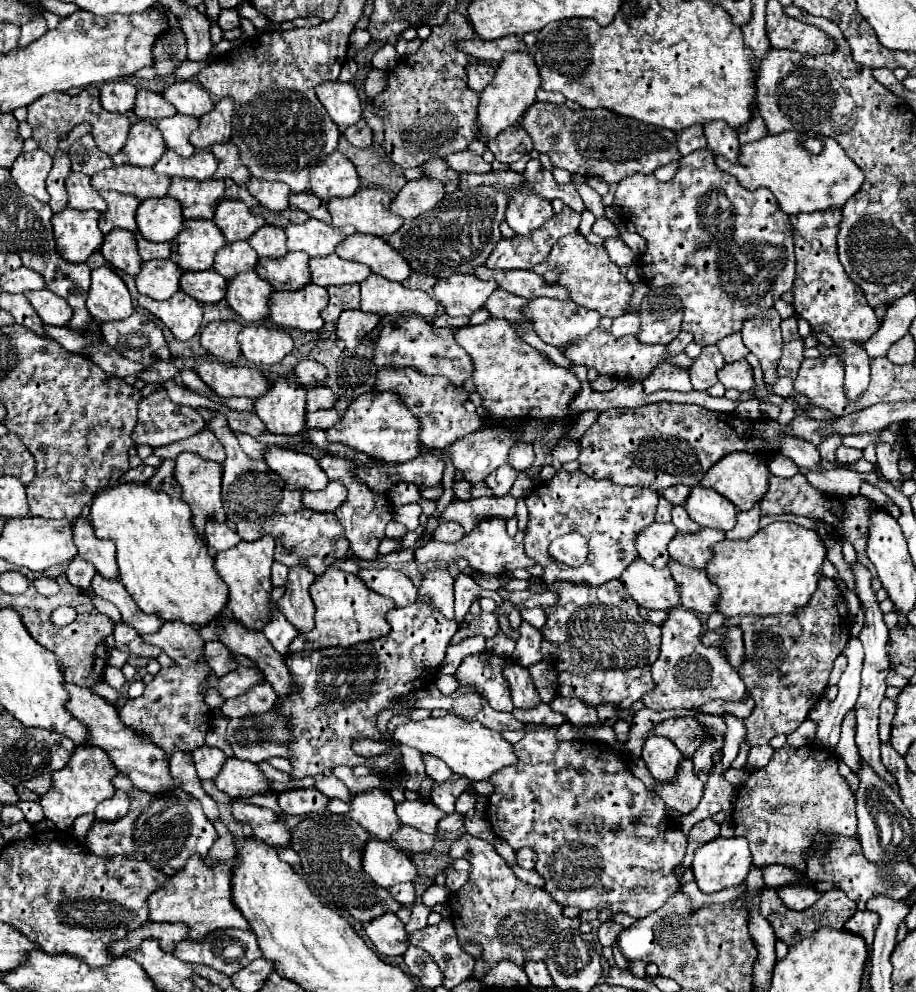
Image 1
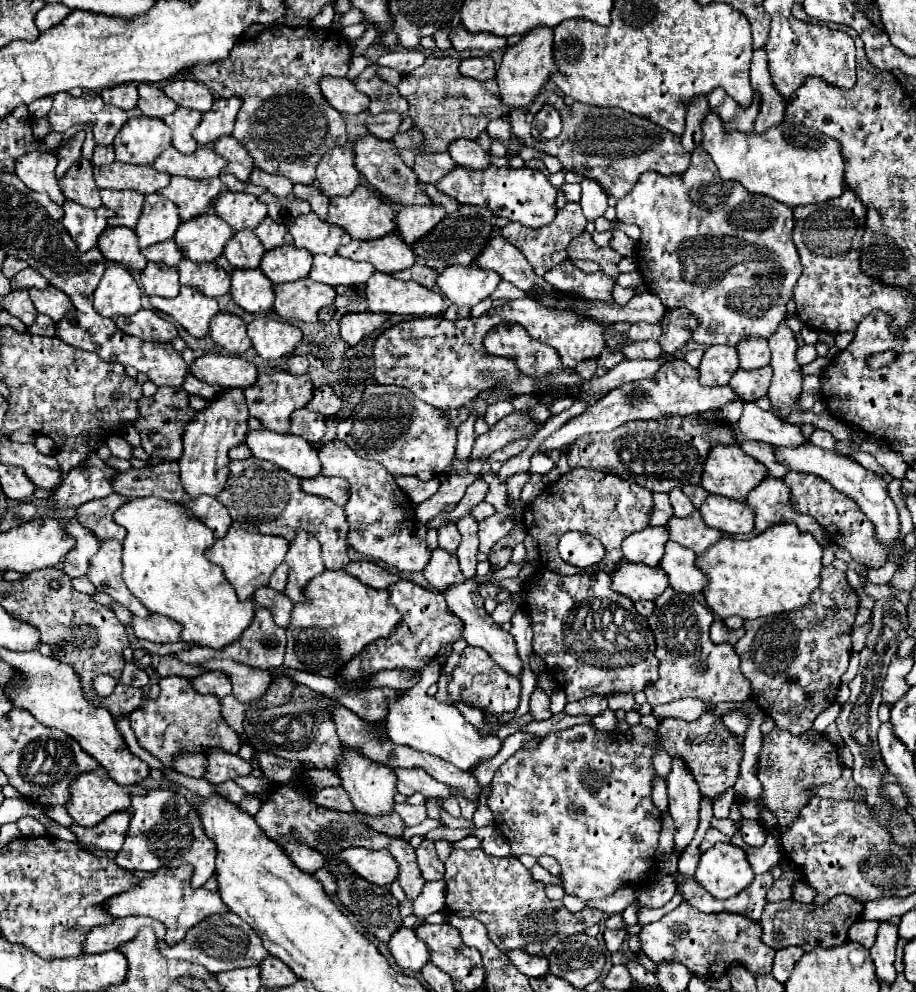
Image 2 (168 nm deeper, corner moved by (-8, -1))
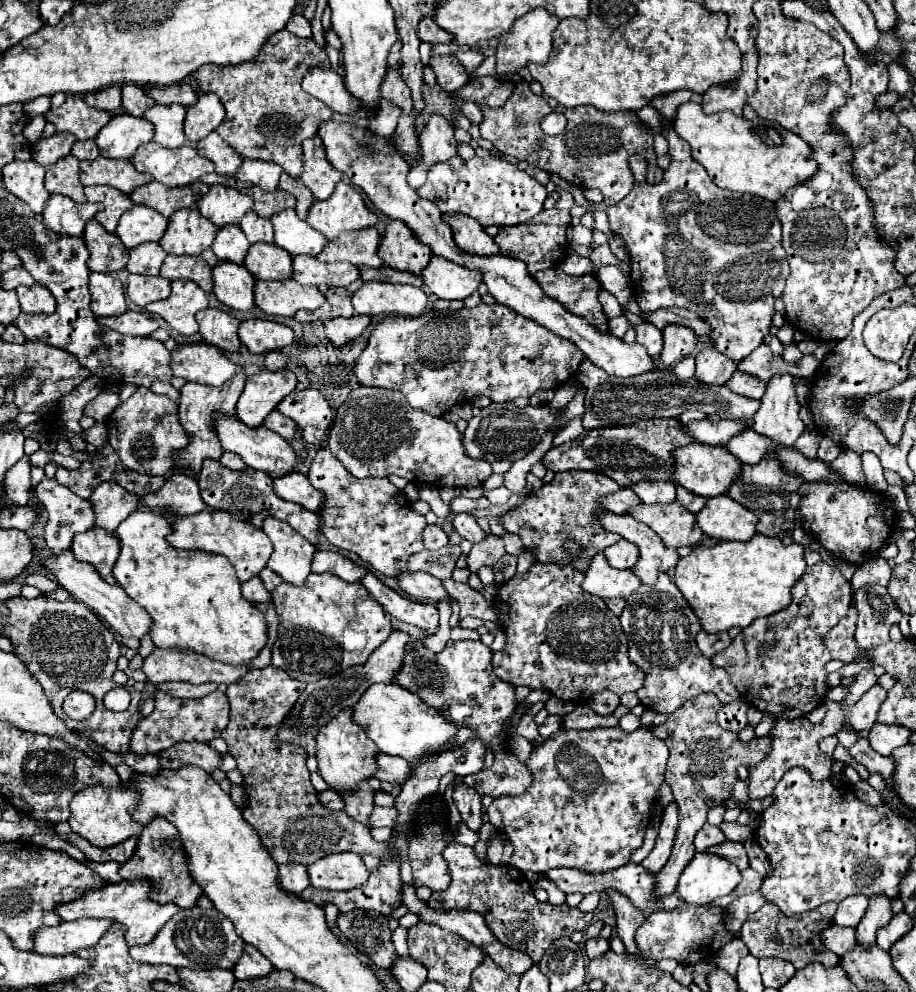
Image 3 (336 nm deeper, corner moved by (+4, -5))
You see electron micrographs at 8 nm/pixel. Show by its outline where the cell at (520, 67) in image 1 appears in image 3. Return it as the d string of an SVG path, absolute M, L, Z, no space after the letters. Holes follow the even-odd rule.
M536 8L528 12L528 16L522 16L520 20L516 20L512 28L504 36L500 36L500 42L496 48L496 72L508 74L508 72L518 72L528 62L536 62L536 64L548 62L548 54L552 50L552 32L556 30L558 24L560 20L544 12L544 8Z

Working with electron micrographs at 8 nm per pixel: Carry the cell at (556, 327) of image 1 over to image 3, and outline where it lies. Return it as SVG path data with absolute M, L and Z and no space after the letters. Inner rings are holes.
M480 302L476 308L428 310L416 318L384 318L358 356L354 374L362 386L398 390L412 408L442 416L452 406L482 394L492 402L510 402L538 390L554 390L576 376L582 360L584 354L570 340L540 328L534 320L502 304Z

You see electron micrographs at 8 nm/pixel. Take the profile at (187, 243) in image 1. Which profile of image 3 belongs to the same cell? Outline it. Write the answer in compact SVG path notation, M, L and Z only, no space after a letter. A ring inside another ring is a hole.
M180 208L168 218L168 228L160 246L168 254L198 256L202 250L212 246L216 232L216 224L204 218L198 208Z

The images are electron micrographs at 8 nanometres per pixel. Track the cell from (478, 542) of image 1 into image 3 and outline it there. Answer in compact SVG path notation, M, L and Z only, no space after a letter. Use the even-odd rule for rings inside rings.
M460 512L460 514L456 514L456 518L454 518L454 528L456 528L456 532L462 536L462 538L466 538L466 540L470 540L470 542L480 542L480 540L484 540L484 532L480 530L480 526L476 524L476 518L470 514L470 512Z

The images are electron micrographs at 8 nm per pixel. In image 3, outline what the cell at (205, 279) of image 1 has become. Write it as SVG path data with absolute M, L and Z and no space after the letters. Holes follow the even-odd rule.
M168 254L162 268L160 276L172 280L192 280L196 282L202 290L212 292L212 272L210 266L200 258L200 256L172 256Z

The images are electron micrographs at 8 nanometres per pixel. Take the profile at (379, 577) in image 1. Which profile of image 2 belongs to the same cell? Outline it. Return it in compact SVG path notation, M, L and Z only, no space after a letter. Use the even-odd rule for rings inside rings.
M368 560L350 562L344 570L348 574L356 576L358 580L362 580L362 584L370 584L376 590L388 590L392 584L396 584L396 580L400 580L398 574L392 574L386 568L382 568L374 562L368 562Z

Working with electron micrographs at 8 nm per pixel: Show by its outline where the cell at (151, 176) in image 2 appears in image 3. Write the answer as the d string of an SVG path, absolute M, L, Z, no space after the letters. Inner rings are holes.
M98 156L96 160L80 162L80 182L84 186L104 184L130 194L134 188L144 186L150 180L152 176L136 172L130 160L112 160L112 158Z

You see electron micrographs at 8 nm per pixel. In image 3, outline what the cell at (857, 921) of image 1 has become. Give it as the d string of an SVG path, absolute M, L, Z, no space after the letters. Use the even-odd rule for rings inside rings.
M832 924L830 928L826 928L822 932L822 942L828 950L832 950L838 956L844 956L846 952L850 952L856 946L856 932L854 928L842 928Z

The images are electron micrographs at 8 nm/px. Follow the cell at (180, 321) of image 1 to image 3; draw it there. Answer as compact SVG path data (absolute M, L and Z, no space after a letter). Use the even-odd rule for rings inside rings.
M190 280L172 282L172 294L166 300L152 302L146 306L150 314L162 316L170 328L182 336L192 336L198 332L196 312L208 308L208 294Z

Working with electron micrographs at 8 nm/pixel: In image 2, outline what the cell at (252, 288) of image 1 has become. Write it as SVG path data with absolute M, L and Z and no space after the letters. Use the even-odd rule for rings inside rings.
M234 270L230 294L234 302L250 314L268 312L274 304L274 284L256 270Z

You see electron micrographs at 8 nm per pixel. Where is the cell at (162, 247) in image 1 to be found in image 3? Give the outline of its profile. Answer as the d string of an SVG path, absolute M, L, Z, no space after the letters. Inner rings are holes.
M140 244L132 250L128 250L126 270L130 274L156 276L164 258L166 258L166 252L162 250L160 244Z

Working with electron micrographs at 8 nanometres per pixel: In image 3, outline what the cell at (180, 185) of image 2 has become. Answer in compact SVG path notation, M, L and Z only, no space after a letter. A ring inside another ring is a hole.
M152 180L150 184L132 190L130 198L136 204L146 204L168 218L178 208L194 206L198 202L198 198L204 194L204 190L206 190L206 186L202 182L194 182L194 184L188 184L182 188L168 188L156 180Z

